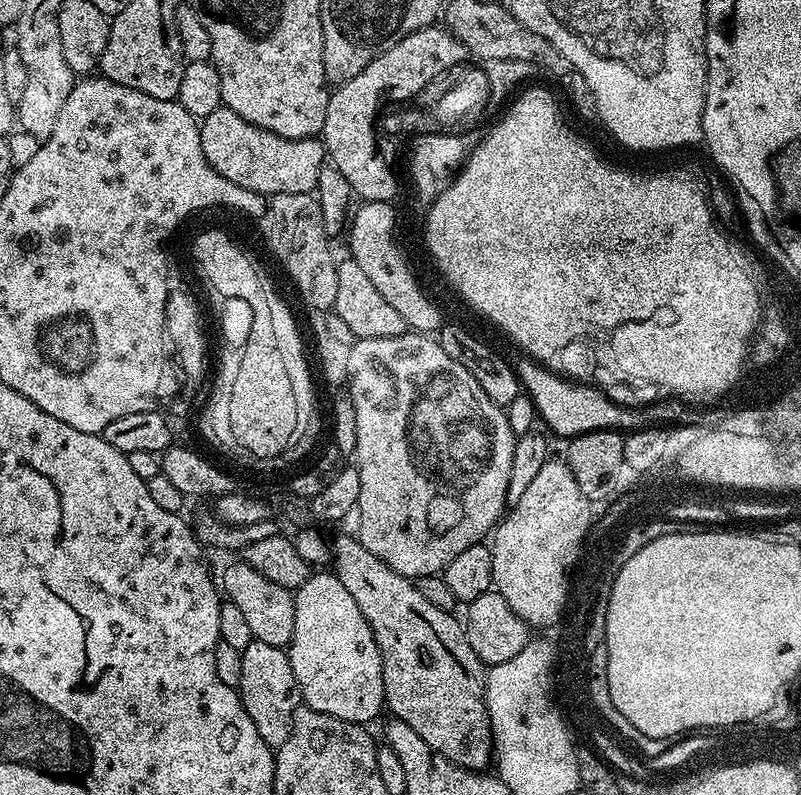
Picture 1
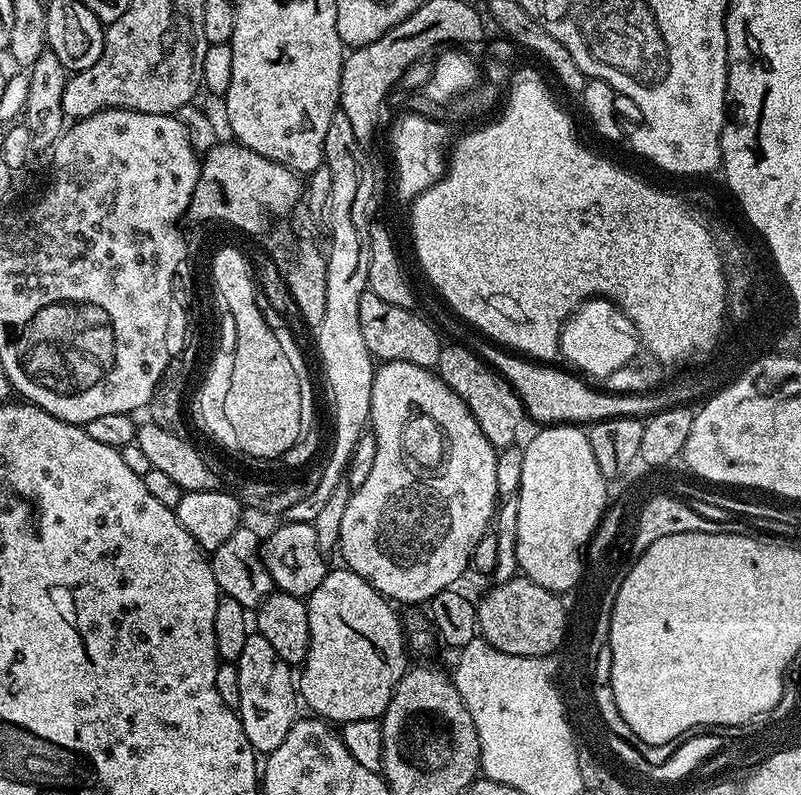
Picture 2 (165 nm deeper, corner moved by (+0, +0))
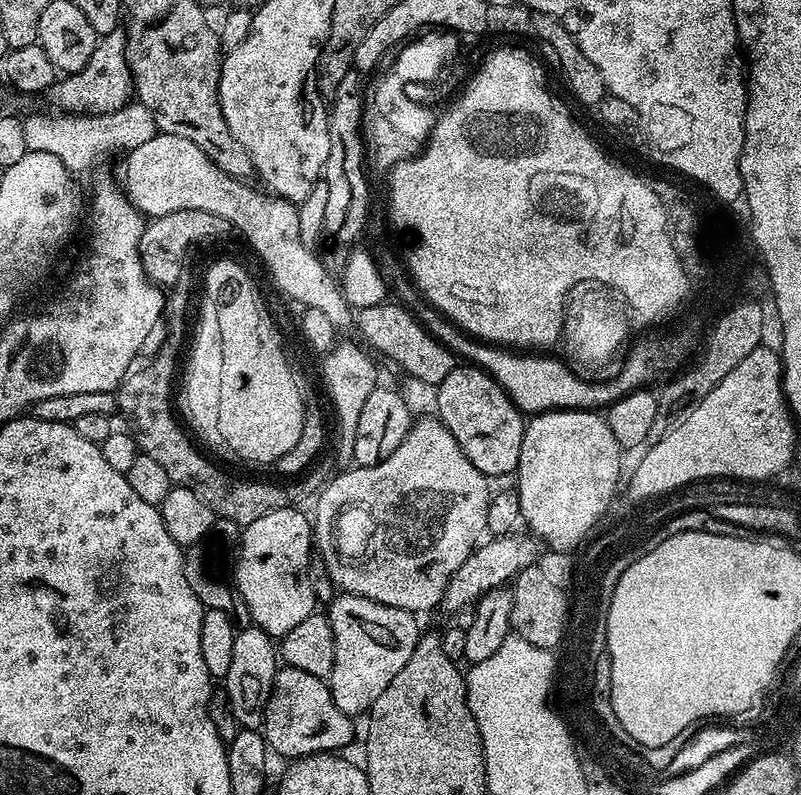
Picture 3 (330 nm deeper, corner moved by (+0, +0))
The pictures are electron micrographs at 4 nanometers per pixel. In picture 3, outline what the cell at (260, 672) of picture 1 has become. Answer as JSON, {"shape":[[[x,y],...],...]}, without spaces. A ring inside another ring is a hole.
{"shape":[[[255,626],[239,629],[234,638],[234,651],[230,653],[230,670],[224,675],[222,687],[228,692],[234,718],[241,728],[259,729],[263,725],[266,702],[272,693],[277,671],[278,648],[273,637]]]}

